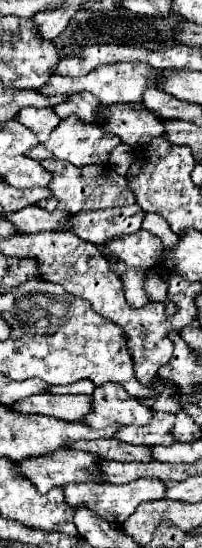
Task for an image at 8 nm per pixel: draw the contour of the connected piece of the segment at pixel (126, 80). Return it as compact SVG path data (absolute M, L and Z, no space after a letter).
M117 62L117 64L105 64L105 66L99 66L95 70L91 70L89 74L85 76L79 76L79 78L71 78L71 76L53 76L49 80L49 84L45 84L43 88L39 88L41 94L47 94L47 96L57 96L57 94L63 94L63 96L75 96L75 94L81 94L81 92L91 92L99 98L101 104L143 104L143 90L147 88L161 88L157 78L163 74L163 70L155 70L147 64L141 64L141 62Z

